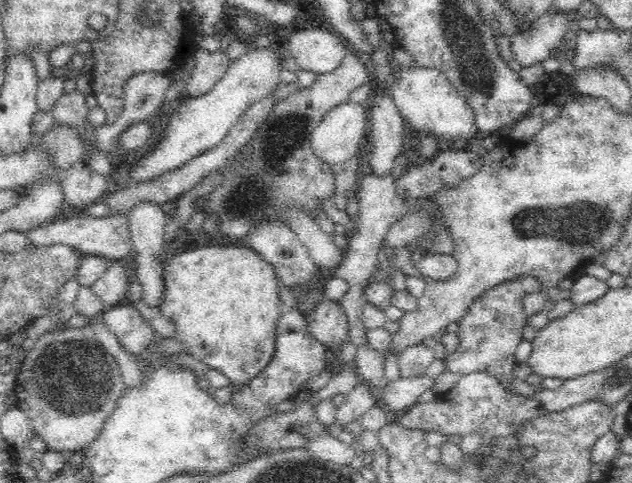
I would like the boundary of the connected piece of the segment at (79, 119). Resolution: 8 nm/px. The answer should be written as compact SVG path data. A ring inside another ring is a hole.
M64 91L53 104L51 104L50 112L54 116L57 124L68 124L72 128L76 128L81 137L85 130L85 118L90 111L83 99L85 95L81 91Z

